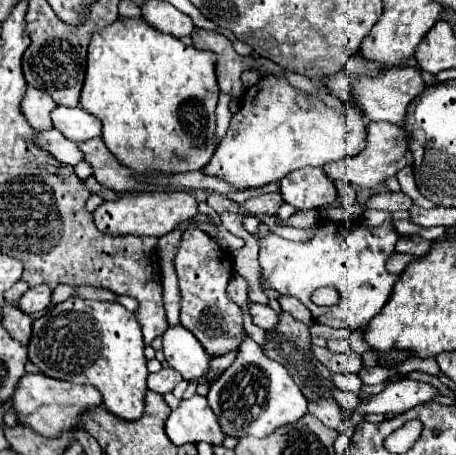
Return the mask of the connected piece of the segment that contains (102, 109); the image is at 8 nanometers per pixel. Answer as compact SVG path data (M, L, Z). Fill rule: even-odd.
M120 16L116 22L108 24L106 28L98 30L92 34L90 46L88 46L88 68L86 68L86 80L84 80L84 88L80 94L80 106L84 106L90 114L94 114L96 118L102 120L102 138L104 144L108 146L108 150L124 162L124 166L136 170L136 172L144 172L148 168L172 168L172 172L190 172L190 170L202 170L208 160L212 158L216 146L214 146L214 124L216 124L216 102L218 102L218 84L216 84L216 74L214 74L214 64L216 64L216 56L212 52L206 50L198 50L198 48L188 48L180 42L180 38L170 36L170 34L162 34L160 30L156 30L154 26L150 26L142 16L136 18L126 18Z

